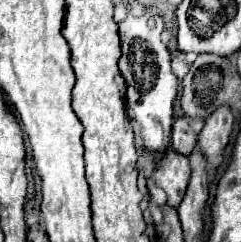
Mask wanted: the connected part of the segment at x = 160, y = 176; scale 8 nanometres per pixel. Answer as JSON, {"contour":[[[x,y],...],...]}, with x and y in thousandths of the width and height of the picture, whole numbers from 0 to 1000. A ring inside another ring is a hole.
{"contour":[[[710,612],[685,628],[685,653],[660,645],[660,661],[643,669],[643,711],[635,711],[643,760],[685,785],[693,843],[718,860],[743,860],[776,793],[784,727],[793,727],[784,661],[759,653],[751,636],[726,636],[726,620]]]}

